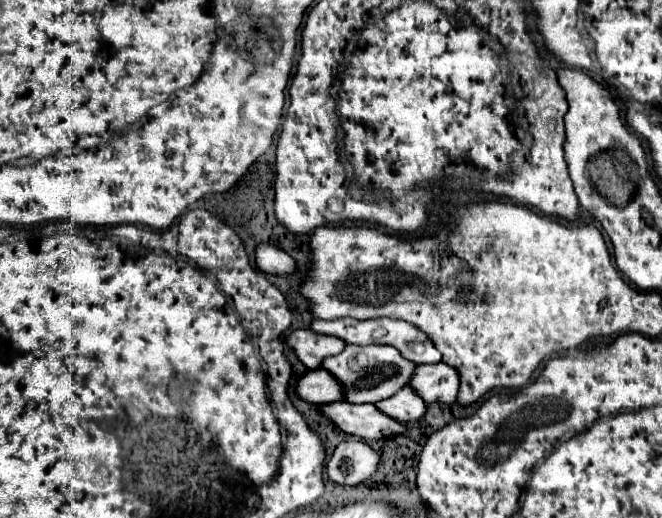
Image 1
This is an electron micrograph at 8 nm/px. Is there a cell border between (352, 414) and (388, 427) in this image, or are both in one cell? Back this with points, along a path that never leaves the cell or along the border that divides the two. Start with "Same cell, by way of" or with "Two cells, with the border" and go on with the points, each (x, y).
Same cell, by way of (368, 420)

